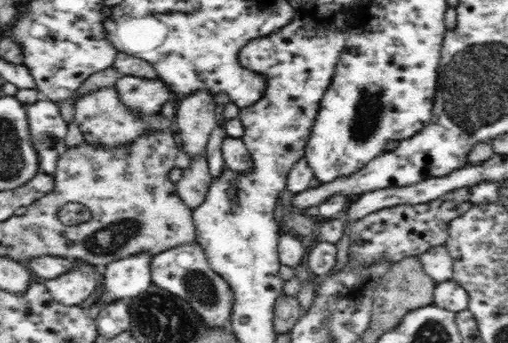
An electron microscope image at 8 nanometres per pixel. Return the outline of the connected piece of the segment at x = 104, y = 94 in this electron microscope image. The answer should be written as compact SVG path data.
M102 87L75 99L73 110L75 120L82 131L85 141L95 146L118 146L126 144L139 135L158 130L174 131L174 120L167 119L161 114L157 118L137 118L133 116L121 102L119 102L117 90L114 87Z

